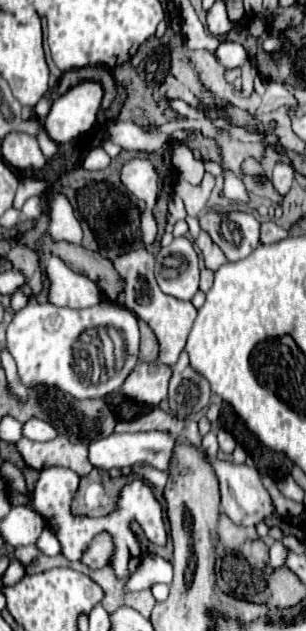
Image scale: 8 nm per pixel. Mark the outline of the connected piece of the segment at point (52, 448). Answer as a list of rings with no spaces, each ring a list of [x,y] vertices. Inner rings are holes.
[[[61,434],[45,443],[35,443],[23,437],[17,443],[17,451],[21,453],[25,465],[35,471],[43,471],[47,467],[67,467],[83,477],[95,469],[87,459],[87,449],[69,443],[67,437]]]

